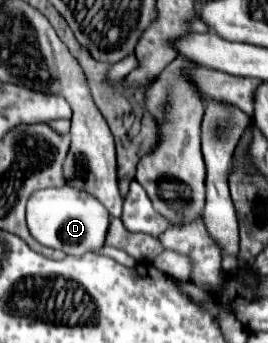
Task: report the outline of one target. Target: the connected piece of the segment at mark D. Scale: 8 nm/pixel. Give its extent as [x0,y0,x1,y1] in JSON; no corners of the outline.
[27,184,109,256]

